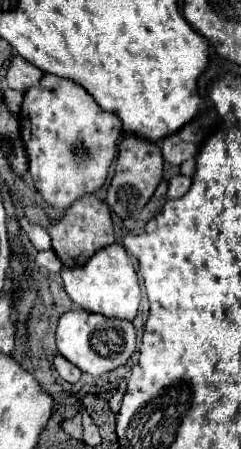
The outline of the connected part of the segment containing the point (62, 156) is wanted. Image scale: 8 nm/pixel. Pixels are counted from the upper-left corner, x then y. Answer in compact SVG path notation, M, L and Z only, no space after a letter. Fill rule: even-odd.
M44 75L42 81L24 93L22 111L18 115L20 137L28 155L30 175L34 179L36 189L44 195L48 203L58 209L68 209L72 201L86 193L94 193L106 179L108 167L116 157L116 145L122 133L120 119L108 111L104 111L84 87L70 79L62 79L56 75Z

